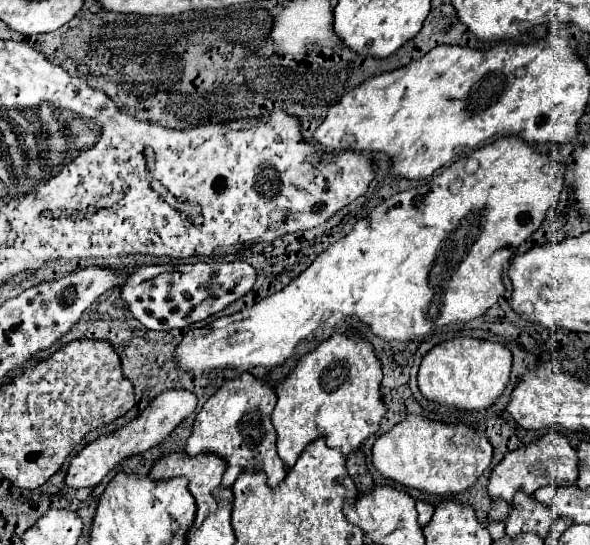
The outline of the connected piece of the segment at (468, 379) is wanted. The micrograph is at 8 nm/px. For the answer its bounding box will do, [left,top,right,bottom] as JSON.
[418,337,512,411]

